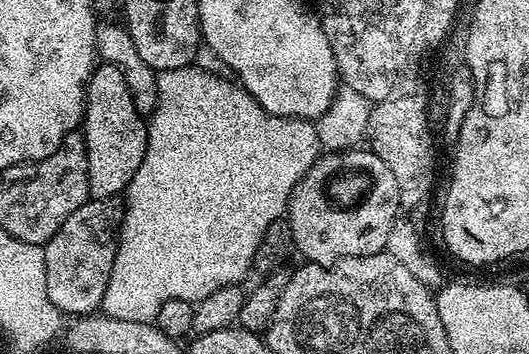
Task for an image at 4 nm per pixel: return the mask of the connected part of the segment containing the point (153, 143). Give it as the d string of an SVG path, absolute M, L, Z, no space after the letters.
M198 64L175 70L164 70L158 74L158 103L154 113L148 118L144 160L136 176L132 176L130 185L124 191L126 211L120 214L120 229L116 234L114 263L110 269L108 284L100 305L101 313L107 314L110 318L153 322L156 312L160 312L160 308L168 304L168 300L184 300L196 304L212 296L212 292L220 288L239 285L243 281L241 278L246 273L251 273L256 248L260 248L260 240L264 232L268 232L268 224L279 221L285 215L286 206L290 202L290 194L296 188L296 184L323 153L318 139L318 127L313 121L304 118L281 118L270 114L264 108L260 108L257 100L247 90L243 90L241 85L235 84L229 77L226 78L201 70Z

